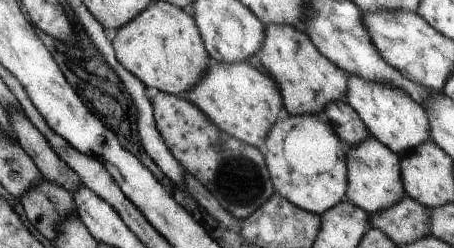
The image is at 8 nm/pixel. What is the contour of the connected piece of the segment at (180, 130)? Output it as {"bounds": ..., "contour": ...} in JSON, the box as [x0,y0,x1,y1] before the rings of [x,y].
{"bounds":[153,90,275,221],"contour":[[[159,90],[153,107],[157,127],[185,171],[194,175],[239,221],[249,218],[275,193],[263,150],[221,131],[197,104]]]}

